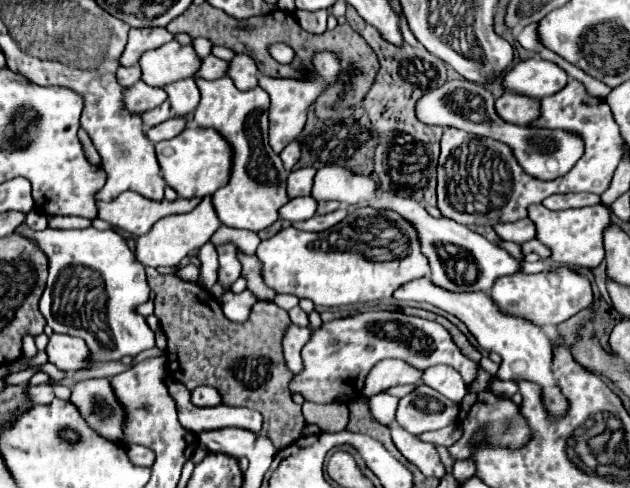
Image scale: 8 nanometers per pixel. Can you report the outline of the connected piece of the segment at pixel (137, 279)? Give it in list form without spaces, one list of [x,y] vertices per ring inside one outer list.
[[[22,222],[16,232],[18,236],[24,236],[32,240],[48,258],[48,284],[40,298],[40,312],[44,314],[48,326],[54,332],[80,336],[90,350],[90,364],[102,364],[120,360],[122,356],[136,356],[142,350],[154,348],[154,332],[148,328],[142,314],[136,312],[136,308],[148,300],[150,288],[146,282],[144,266],[136,264],[136,258],[132,250],[126,246],[124,238],[118,236],[112,230],[100,232],[96,228],[86,230],[32,230],[26,222]]]

